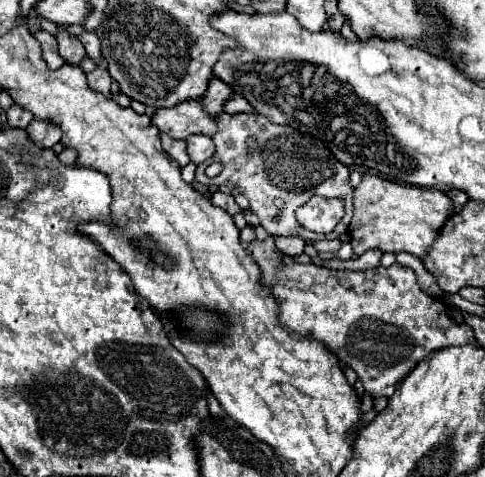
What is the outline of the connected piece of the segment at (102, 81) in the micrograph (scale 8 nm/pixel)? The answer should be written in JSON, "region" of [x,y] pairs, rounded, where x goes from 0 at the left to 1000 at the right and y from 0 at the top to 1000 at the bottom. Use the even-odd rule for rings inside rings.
{"region":[[[202,140],[190,153],[181,153],[181,178],[223,203],[227,199],[227,178],[231,178],[231,161],[227,161],[223,145]]]}

